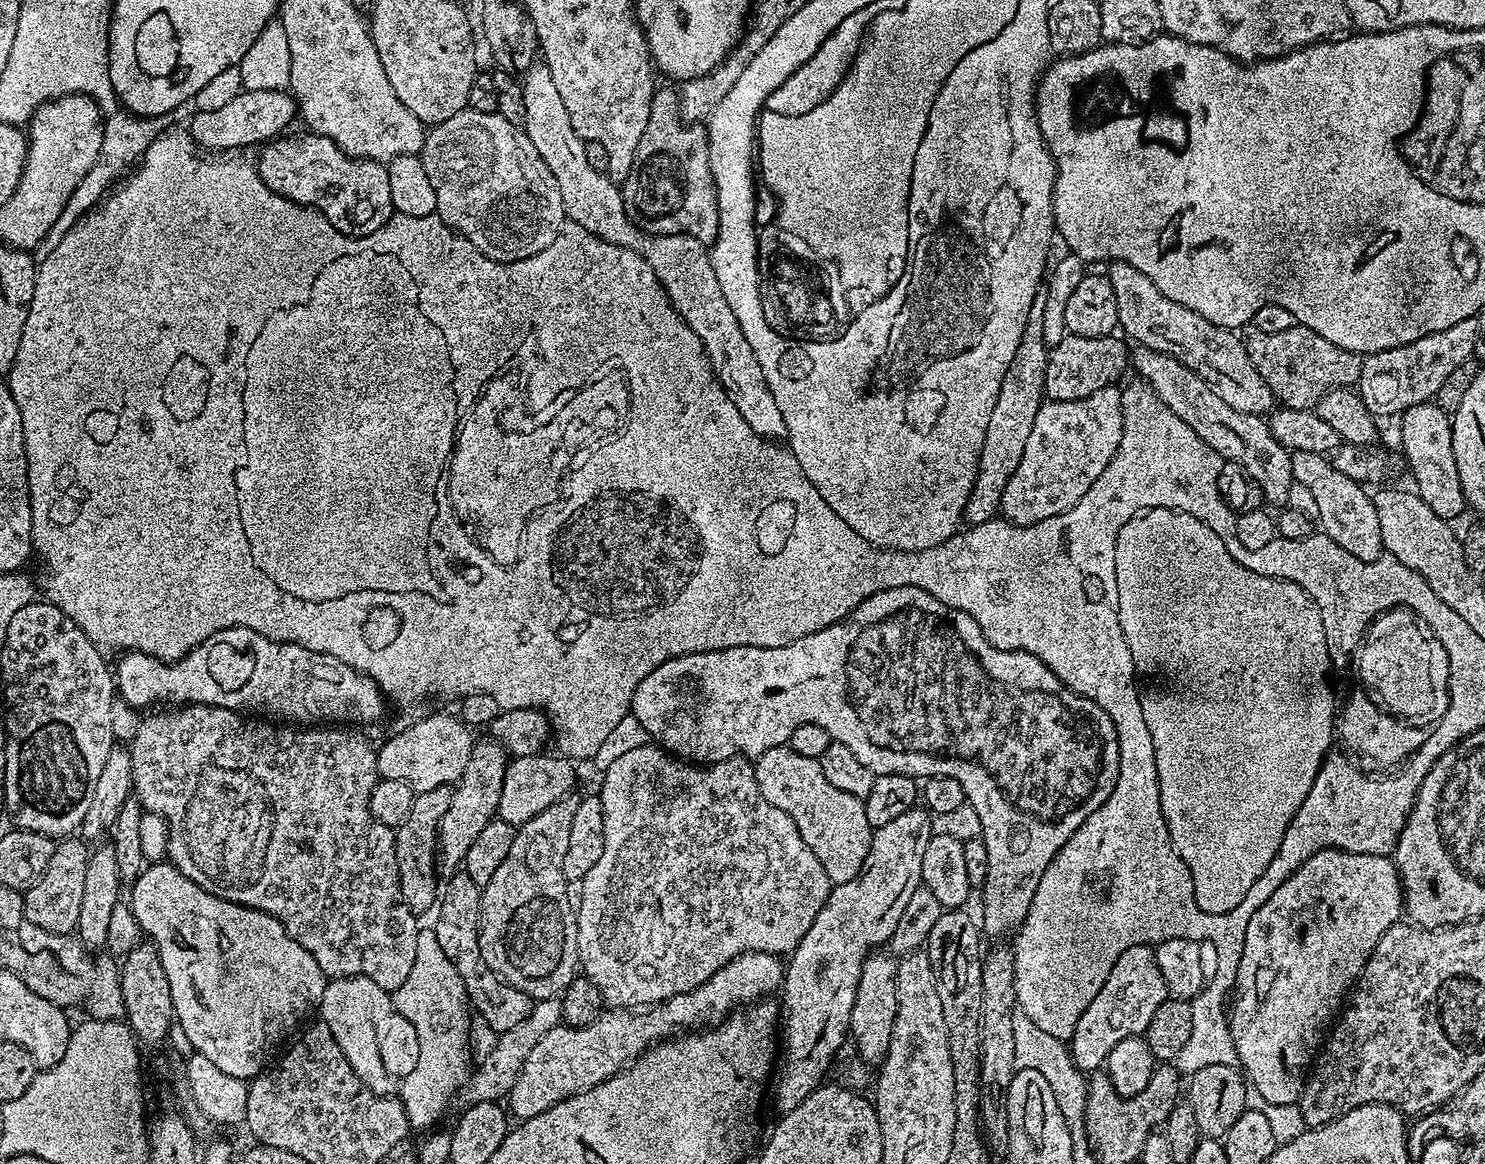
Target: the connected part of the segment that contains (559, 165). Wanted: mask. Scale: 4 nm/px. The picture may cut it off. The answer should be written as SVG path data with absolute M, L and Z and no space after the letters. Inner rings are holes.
M537 62L523 73L520 89L522 90L522 102L526 105L524 132L530 138L530 142L534 142L534 150L538 150L542 162L546 162L546 170L554 174L554 182L558 182L565 217L571 223L582 226L582 230L590 230L590 234L614 246L634 250L642 257L644 263L650 266L650 270L654 270L660 287L668 293L668 301L672 303L673 310L679 314L686 326L690 326L690 330L694 330L694 334L698 334L704 352L708 355L712 372L717 382L726 390L730 402L738 410L742 423L749 431L765 441L783 441L788 431L786 422L782 422L782 410L778 410L778 402L774 402L774 394L770 394L766 386L766 374L762 374L762 366L758 366L758 360L754 358L754 352L750 350L750 342L746 342L746 334L742 334L742 326L738 326L738 318L734 318L734 310L730 310L730 302L726 302L726 294L722 294L722 286L718 286L718 274L714 274L709 245L703 244L705 241L701 237L687 232L669 236L651 236L633 224L624 209L624 193L621 185L615 184L607 174L594 170L594 166L586 162L586 150L584 149L586 141L574 130L574 126L570 126L570 110L566 110L566 105L558 95L554 78L543 63Z

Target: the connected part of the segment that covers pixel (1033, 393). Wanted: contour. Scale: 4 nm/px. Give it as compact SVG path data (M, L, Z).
M1042 290L1036 292L1034 302L1030 306L1026 330L1022 330L1018 350L1014 350L1014 359L1006 370L1006 378L1002 378L1002 390L998 390L998 398L990 414L990 423L986 426L978 474L966 509L966 520L969 525L997 519L1002 502L1002 490L1006 490L1006 482L1010 482L1014 470L1018 470L1018 462L1022 462L1026 442L1030 439L1030 430L1034 427L1034 418L1045 399L1044 379L1050 351L1050 345L1042 334L1042 314L1045 307L1046 294Z

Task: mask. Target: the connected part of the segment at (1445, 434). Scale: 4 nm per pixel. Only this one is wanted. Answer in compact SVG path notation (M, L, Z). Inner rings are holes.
M1434 402L1410 406L1399 417L1401 440L1399 451L1404 452L1404 460L1412 471L1414 491L1417 496L1438 514L1438 518L1449 522L1455 516L1466 512L1466 501L1462 484L1458 478L1458 462L1454 462L1454 438L1452 437L1452 417L1443 412Z

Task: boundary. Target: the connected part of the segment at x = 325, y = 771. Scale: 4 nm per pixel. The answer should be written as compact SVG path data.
M186 704L183 706L172 706L167 710L156 710L139 721L137 733L130 742L130 751L132 754L132 791L135 799L139 800L141 808L150 814L158 814L168 823L168 854L167 859L182 874L186 874L186 878L190 878L190 882L194 882L202 890L206 890L210 894L214 894L223 900L229 900L235 904L241 904L247 908L253 908L259 912L265 912L274 917L278 922L282 922L282 926L293 938L300 943L303 948L310 950L310 954L314 954L314 962L318 962L318 966L324 972L325 977L335 978L338 976L365 976L370 978L370 982L378 982L378 986L382 986L388 993L395 992L398 986L402 986L402 982L406 982L406 978L410 974L410 966L414 966L414 949L418 947L418 920L417 913L411 912L405 904L404 899L400 896L400 879L398 878L398 862L396 861L396 833L390 826L386 826L378 822L371 814L368 807L370 806L370 794L374 790L377 782L376 775L376 748L366 737L360 733L360 730L353 730L348 726L312 726L305 730L300 726L281 726L276 722L265 722L260 718L249 718L247 715L241 714L239 711L231 708L206 708L194 704Z

